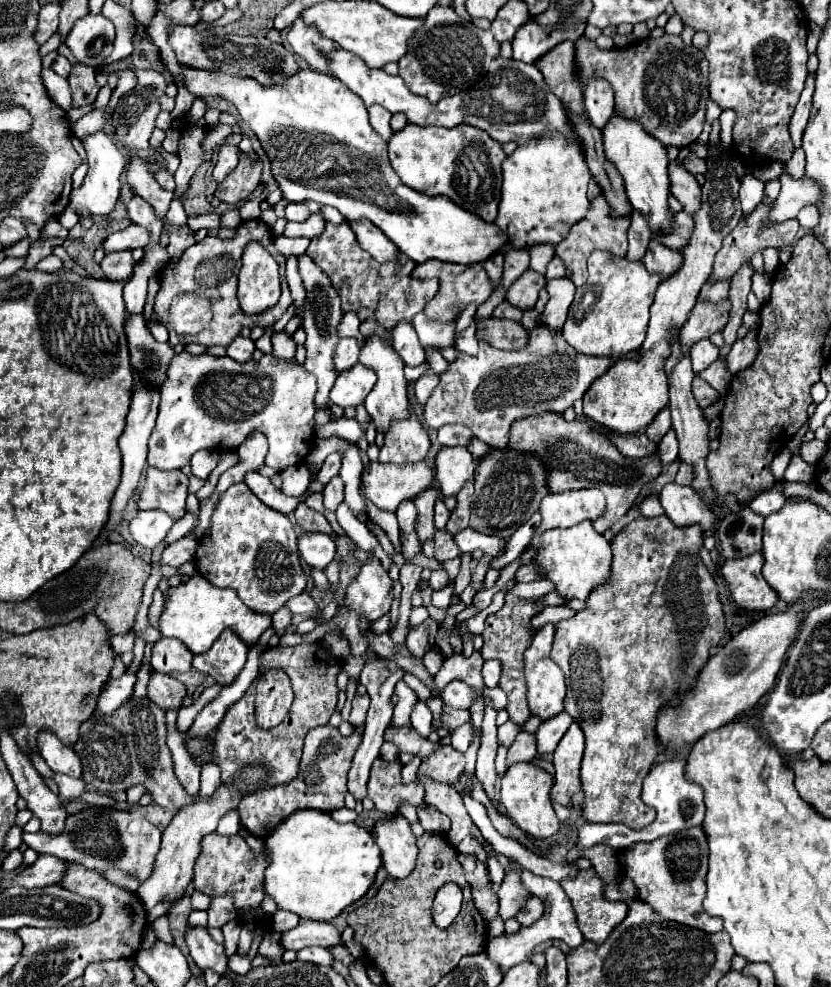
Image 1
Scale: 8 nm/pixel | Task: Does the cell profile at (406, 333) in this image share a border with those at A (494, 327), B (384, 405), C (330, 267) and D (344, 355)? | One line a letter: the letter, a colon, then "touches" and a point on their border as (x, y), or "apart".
A: apart
B: touches (397, 354)
C: touches (400, 322)
D: apart

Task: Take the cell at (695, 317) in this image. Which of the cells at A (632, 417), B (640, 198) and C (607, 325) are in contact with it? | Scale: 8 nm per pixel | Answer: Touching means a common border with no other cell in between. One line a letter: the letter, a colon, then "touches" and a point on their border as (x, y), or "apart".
A: touches (686, 317)
B: apart
C: apart

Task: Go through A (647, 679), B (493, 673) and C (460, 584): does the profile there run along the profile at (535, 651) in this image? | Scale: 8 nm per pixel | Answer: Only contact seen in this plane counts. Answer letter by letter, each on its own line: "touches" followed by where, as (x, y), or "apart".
A: touches (559, 668)
B: apart
C: apart

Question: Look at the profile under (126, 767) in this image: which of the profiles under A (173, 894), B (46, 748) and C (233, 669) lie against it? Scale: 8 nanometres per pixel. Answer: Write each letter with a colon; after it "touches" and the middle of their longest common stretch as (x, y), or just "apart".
A: touches (185, 806)
B: touches (80, 760)
C: apart

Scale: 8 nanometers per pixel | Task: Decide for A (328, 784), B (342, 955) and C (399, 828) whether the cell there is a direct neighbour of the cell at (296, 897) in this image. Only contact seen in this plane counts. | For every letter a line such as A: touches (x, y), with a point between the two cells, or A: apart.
A: touches (293, 813)
B: apart
C: touches (378, 846)

